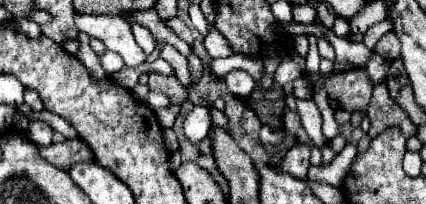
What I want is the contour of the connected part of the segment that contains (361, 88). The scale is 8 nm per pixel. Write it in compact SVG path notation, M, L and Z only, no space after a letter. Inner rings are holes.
M353 68L347 72L335 72L331 76L321 76L329 98L339 100L347 112L353 110L367 110L367 104L371 100L373 84L369 82L363 68Z

